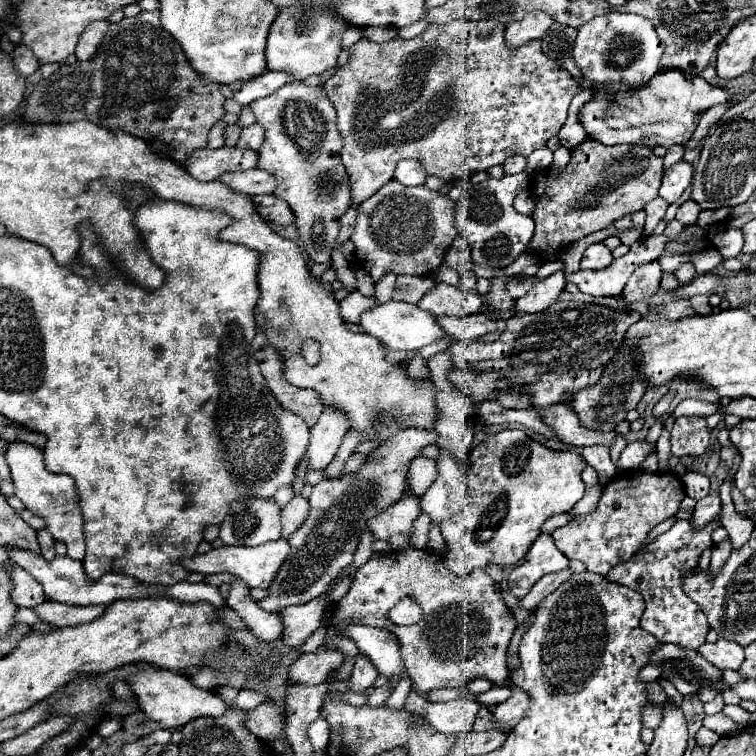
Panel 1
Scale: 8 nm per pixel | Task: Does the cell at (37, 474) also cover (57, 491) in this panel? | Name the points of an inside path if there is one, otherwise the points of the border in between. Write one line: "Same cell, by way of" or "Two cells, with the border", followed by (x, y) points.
Same cell, by way of (48, 481)

